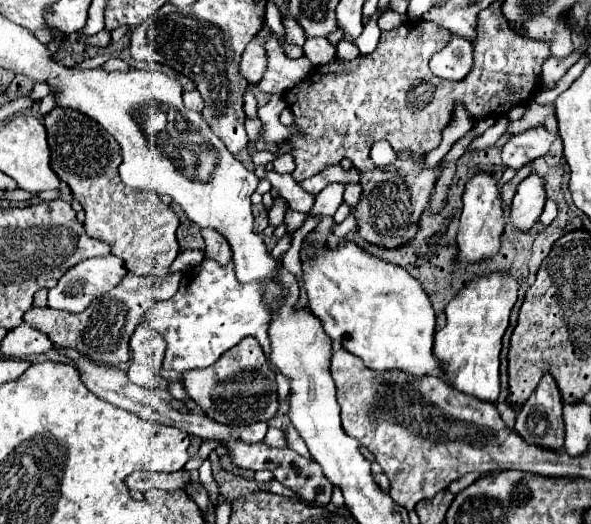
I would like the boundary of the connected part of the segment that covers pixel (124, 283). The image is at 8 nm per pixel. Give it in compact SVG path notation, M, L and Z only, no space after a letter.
M173 273L169 277L133 277L125 275L117 287L109 293L97 297L83 313L69 313L57 309L29 309L23 315L23 323L31 325L45 333L55 345L73 347L85 353L89 359L103 365L119 365L129 359L129 339L139 325L141 317L157 303L171 299L177 293L181 273Z

